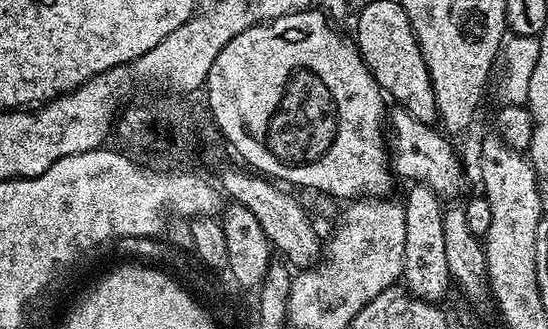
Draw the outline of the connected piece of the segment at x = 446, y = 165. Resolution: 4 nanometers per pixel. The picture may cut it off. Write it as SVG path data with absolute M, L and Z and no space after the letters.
M393 109L388 112L387 127L391 132L391 167L400 178L402 175L408 181L429 186L445 201L455 198L464 189L465 171L461 168L461 159L436 126L419 121L406 111Z

